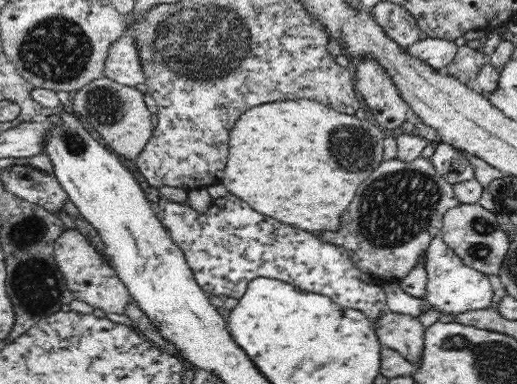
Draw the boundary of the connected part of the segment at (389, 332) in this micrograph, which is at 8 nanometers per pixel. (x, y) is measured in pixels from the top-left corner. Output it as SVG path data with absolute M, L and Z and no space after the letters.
M383 310L374 322L382 347L397 351L406 360L418 365L423 351L425 327L418 317Z

